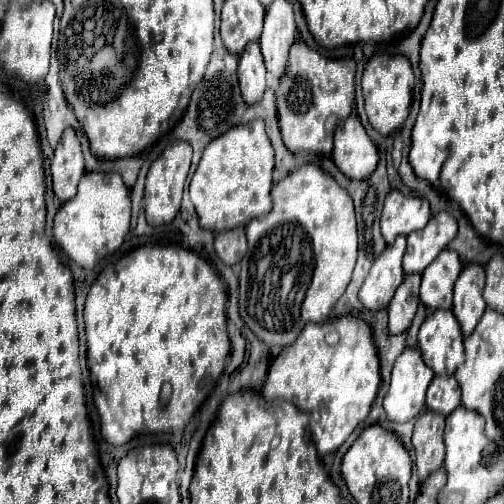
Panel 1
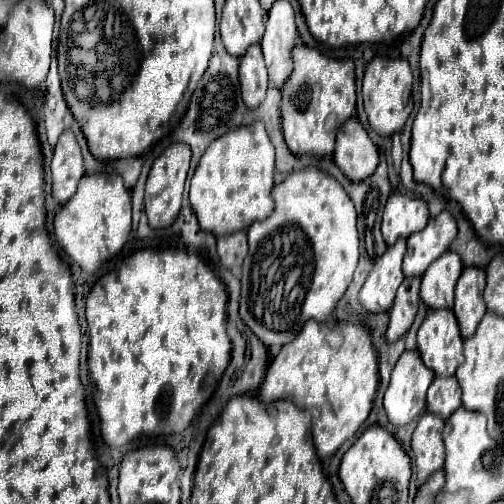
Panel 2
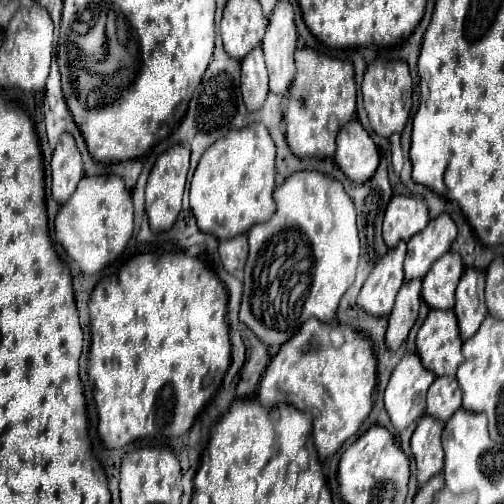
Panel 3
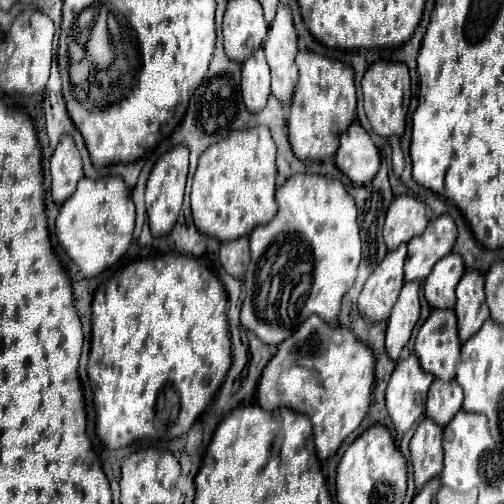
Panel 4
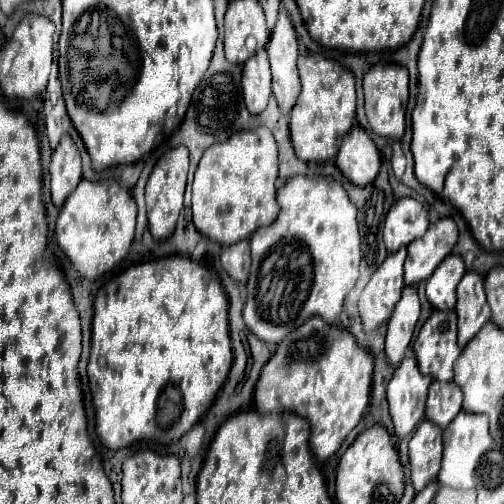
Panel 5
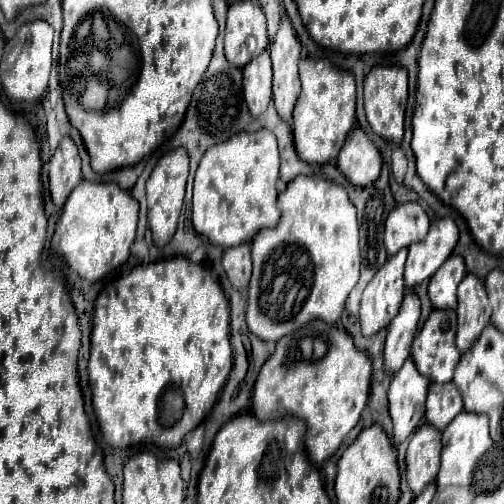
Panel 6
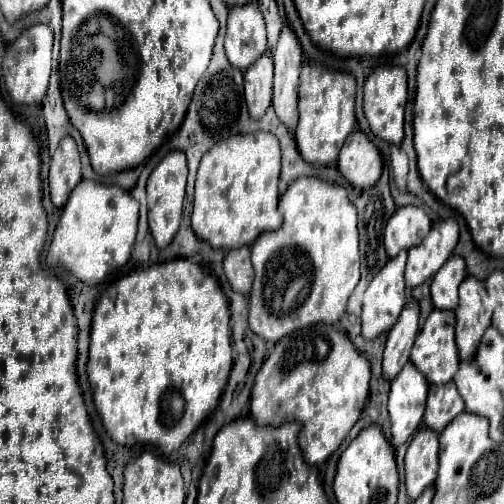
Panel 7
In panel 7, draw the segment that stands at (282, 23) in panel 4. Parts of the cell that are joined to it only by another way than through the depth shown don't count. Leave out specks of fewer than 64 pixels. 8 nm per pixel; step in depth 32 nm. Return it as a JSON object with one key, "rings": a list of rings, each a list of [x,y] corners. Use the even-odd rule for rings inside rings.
{"rings":[[[286,22],[282,26],[278,44],[272,48],[274,60],[274,110],[278,118],[294,132],[296,128],[296,102],[300,88],[300,64],[302,48],[294,36],[294,30]]]}

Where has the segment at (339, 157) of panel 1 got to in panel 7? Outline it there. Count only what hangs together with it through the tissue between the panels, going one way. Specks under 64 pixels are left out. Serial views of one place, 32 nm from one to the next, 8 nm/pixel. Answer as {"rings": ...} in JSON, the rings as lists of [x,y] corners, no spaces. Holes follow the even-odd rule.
{"rings":[[[354,130],[338,156],[338,170],[358,188],[372,188],[382,174],[382,158],[378,148],[362,130]]]}

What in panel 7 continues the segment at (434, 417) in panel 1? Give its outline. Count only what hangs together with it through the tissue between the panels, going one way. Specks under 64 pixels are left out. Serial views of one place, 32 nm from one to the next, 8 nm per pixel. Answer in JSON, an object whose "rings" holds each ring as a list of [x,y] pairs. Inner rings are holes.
{"rings":[[[422,426],[410,440],[406,450],[406,488],[410,502],[416,500],[426,486],[434,484],[438,474],[440,434]]]}

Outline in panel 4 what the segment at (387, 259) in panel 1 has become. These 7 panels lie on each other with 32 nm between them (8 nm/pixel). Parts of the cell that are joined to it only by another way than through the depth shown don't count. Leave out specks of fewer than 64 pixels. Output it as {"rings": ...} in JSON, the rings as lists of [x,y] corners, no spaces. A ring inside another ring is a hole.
{"rings":[[[400,244],[396,250],[386,254],[386,258],[374,268],[370,278],[366,280],[358,298],[358,308],[366,320],[388,320],[398,292],[404,284],[404,258],[406,244]]]}

